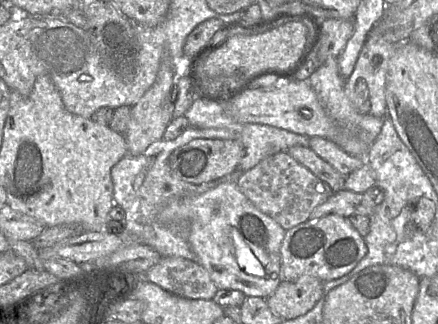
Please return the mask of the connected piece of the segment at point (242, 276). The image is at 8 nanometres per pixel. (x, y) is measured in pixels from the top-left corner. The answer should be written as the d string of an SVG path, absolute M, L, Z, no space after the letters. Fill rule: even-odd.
M236 182L218 185L202 194L174 199L158 214L158 223L187 240L218 289L239 290L247 297L267 299L282 281L280 248L286 230L273 218L257 209L240 191Z

